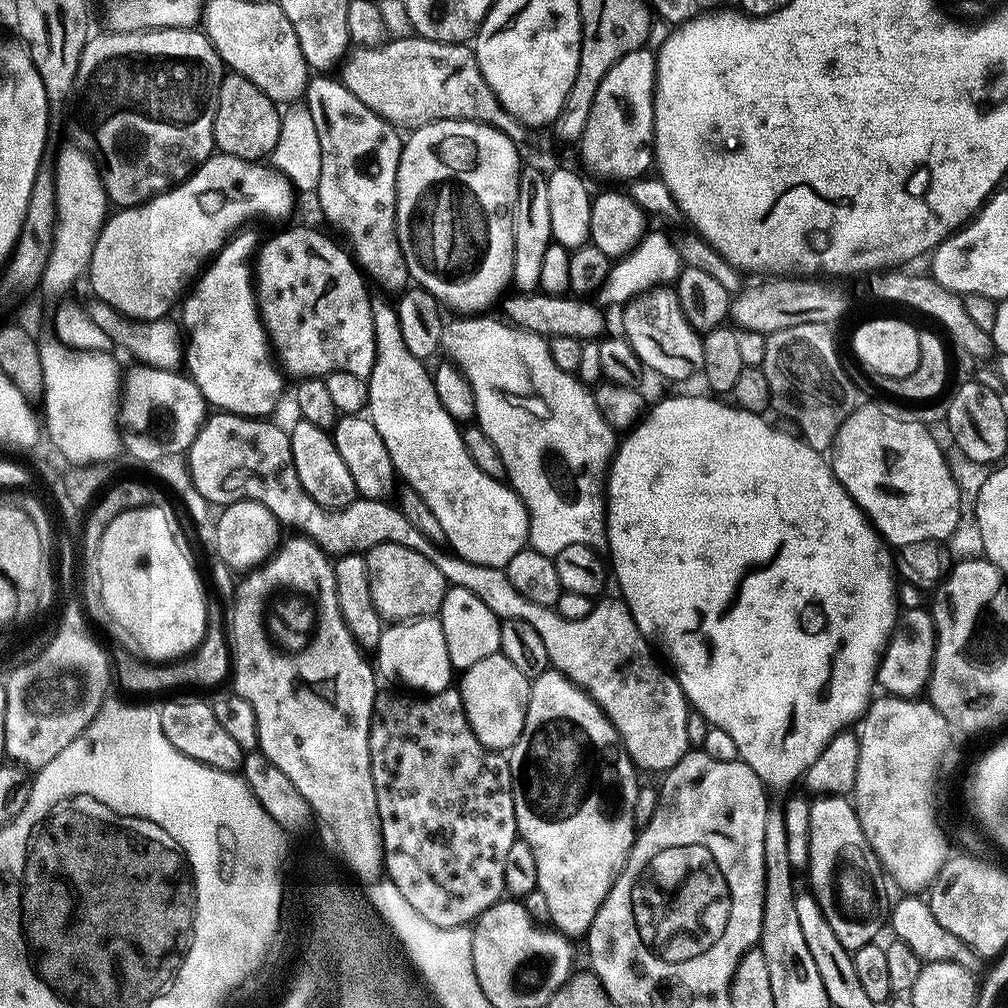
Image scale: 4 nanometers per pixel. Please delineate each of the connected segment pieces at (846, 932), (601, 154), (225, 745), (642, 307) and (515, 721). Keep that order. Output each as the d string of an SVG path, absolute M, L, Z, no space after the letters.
M822 796L811 801L812 809L810 810L810 858L808 859L808 866L806 869L806 875L812 885L810 885L810 891L812 896L818 902L818 906L826 922L830 924L830 930L834 930L835 937L838 938L838 942L842 942L842 946L846 946L850 950L855 950L873 943L877 939L876 935L880 932L880 900L876 897L876 880L872 875L878 872L878 864L872 854L872 848L868 844L866 834L862 830L860 825L860 819L856 813L853 801L851 799L842 796Z
M647 47L637 52L626 54L602 78L602 86L598 86L598 94L594 94L594 106L590 106L590 118L586 118L586 130L580 135L578 147L584 164L596 176L605 176L608 180L628 180L635 182L645 175L647 168L654 164L652 147L652 94L654 91L654 75L656 60Z
M180 694L177 700L168 700L159 705L162 734L170 738L170 746L174 746L180 755L194 758L196 763L210 766L218 772L239 773L244 766L245 753L226 729L214 718L214 710L207 699L195 700L195 695Z
M652 290L641 294L623 305L624 331L628 345L638 354L641 365L672 380L688 380L703 369L700 355L704 341L701 333L694 331L688 319L682 315L671 295L663 296L663 291Z
M494 655L474 662L474 666L463 669L458 685L460 701L468 719L468 725L478 742L484 748L493 750L510 750L522 734L528 709L529 677L517 670L510 658Z

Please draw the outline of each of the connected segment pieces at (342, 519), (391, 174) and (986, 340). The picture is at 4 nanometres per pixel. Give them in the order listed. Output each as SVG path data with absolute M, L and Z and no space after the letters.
M222 411L212 415L205 419L200 433L196 435L191 448L186 452L188 456L186 468L191 473L193 484L209 504L227 506L239 500L258 502L266 506L266 510L270 510L270 514L274 514L276 521L285 529L293 528L296 531L293 533L299 534L303 539L312 540L321 551L328 553L332 558L364 554L369 548L379 544L397 544L406 546L410 550L418 550L418 554L430 558L430 562L434 562L434 566L442 570L444 579L449 585L465 588L470 590L470 594L482 598L482 602L486 602L486 606L490 606L490 610L494 610L494 614L499 616L501 621L515 619L530 622L530 626L538 630L542 642L546 642L549 665L559 675L582 689L604 711L604 717L614 726L618 740L624 743L621 744L623 751L627 752L637 769L649 768L652 772L663 774L673 768L684 757L685 752L689 751L690 745L686 738L686 718L690 711L688 699L684 697L682 686L677 682L675 675L667 667L660 668L653 645L644 637L642 630L638 630L628 604L623 598L601 599L593 603L590 614L586 614L586 618L573 620L562 618L557 614L555 607L522 598L522 594L514 590L514 585L511 584L503 568L482 566L478 562L463 560L455 552L430 542L410 523L410 518L406 518L406 514L402 514L399 507L387 499L357 498L345 508L318 506L318 502L314 502L314 498L306 494L302 482L298 482L298 470L294 470L291 435L285 429L283 432L278 425L271 424L273 422L271 419L235 416L233 412Z
M328 74L313 75L306 93L306 115L314 120L321 140L321 176L314 196L320 199L325 218L348 239L347 247L365 277L382 291L399 294L410 284L406 258L402 258L402 246L398 246L396 233L396 175L402 136L387 120L366 107L339 79L331 80L330 77Z
M890 270L884 275L877 275L875 280L874 292L878 299L885 300L888 304L905 304L906 307L913 308L914 311L921 312L922 315L929 316L932 320L937 320L941 324L939 327L946 333L947 339L953 345L956 343L962 351L969 352L972 356L993 355L991 332L982 330L982 326L974 323L970 319L970 314L966 314L963 299L957 293L946 290L946 286L939 284L932 275L909 274L904 270Z

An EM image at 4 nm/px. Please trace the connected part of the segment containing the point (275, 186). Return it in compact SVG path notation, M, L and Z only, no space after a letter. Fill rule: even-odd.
M213 154L187 180L167 192L161 192L135 208L121 208L115 213L117 216L109 215L100 229L86 271L86 280L88 278L92 283L91 295L134 321L165 317L170 313L172 303L181 299L201 265L211 261L230 237L247 225L244 224L247 220L280 220L291 214L294 185L276 168L264 166L260 162Z

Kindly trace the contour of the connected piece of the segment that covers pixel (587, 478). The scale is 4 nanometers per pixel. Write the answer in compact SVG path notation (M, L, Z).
M449 319L442 330L441 349L448 351L447 359L470 382L476 403L475 423L502 454L507 483L528 509L528 544L550 557L567 544L607 549L606 481L618 436L602 418L595 395L573 373L554 366L545 337L525 332L503 319L452 319L456 320Z

